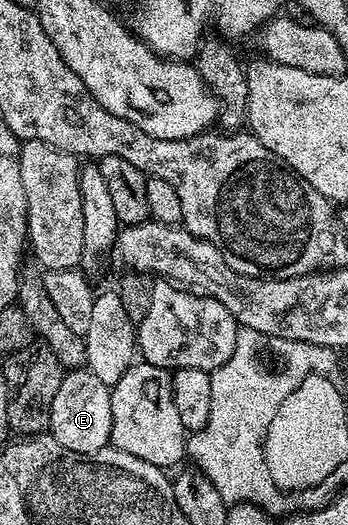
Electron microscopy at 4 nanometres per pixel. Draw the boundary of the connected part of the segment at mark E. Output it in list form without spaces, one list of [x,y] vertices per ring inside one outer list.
[[[86,367],[65,372],[51,403],[49,434],[60,446],[78,454],[96,454],[109,446],[112,429],[111,388]]]

